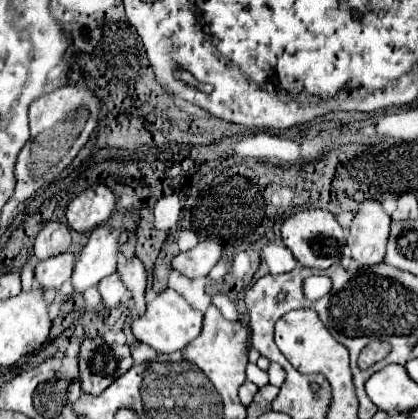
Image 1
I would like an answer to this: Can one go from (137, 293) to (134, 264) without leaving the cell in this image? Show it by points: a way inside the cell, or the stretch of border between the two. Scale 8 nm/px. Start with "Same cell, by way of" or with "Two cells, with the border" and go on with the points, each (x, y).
Same cell, by way of (137, 279)

